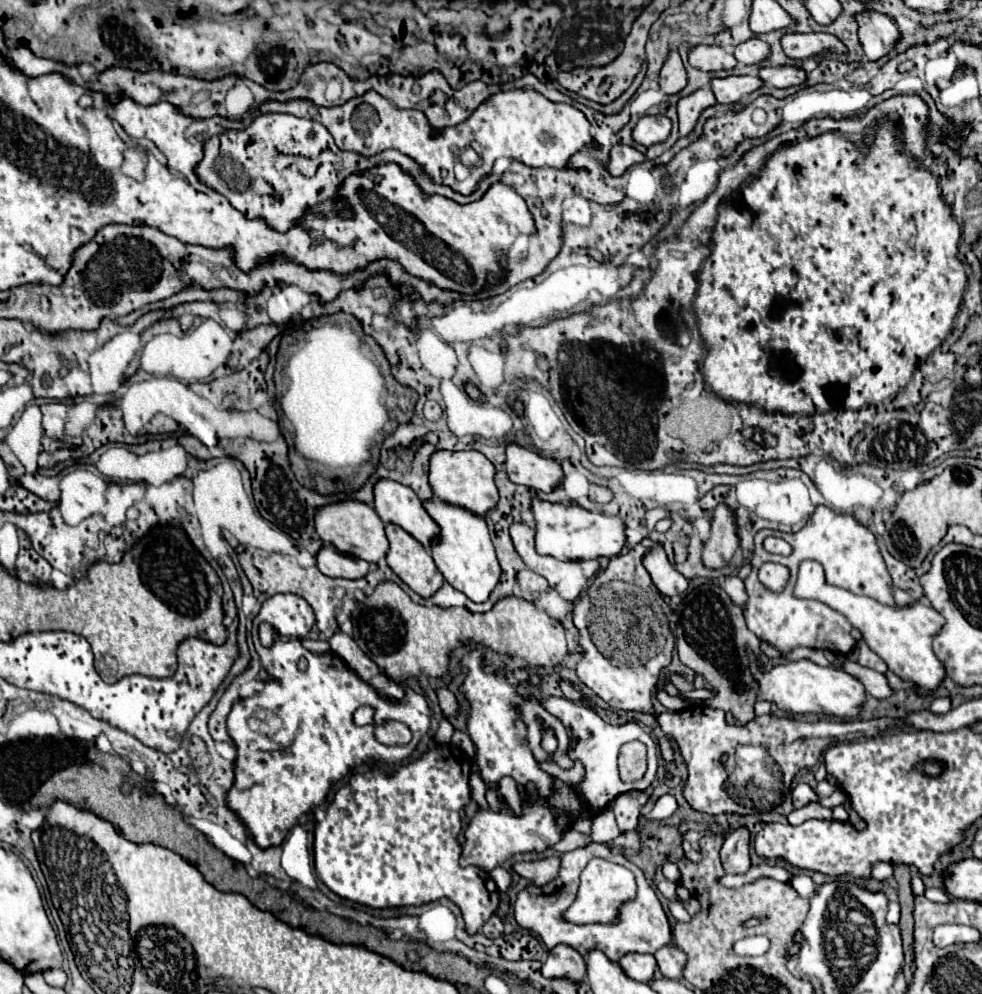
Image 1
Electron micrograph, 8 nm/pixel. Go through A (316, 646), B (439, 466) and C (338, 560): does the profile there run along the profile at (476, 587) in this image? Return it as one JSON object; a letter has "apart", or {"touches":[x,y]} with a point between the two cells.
{"A":"apart","B":{"touches":[458,505]},"C":"apart"}

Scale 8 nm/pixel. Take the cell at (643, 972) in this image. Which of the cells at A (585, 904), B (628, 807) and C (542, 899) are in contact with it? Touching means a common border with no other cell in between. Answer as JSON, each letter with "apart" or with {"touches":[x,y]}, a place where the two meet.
{"A":"apart","B":"apart","C":{"touches":[635,952]}}

